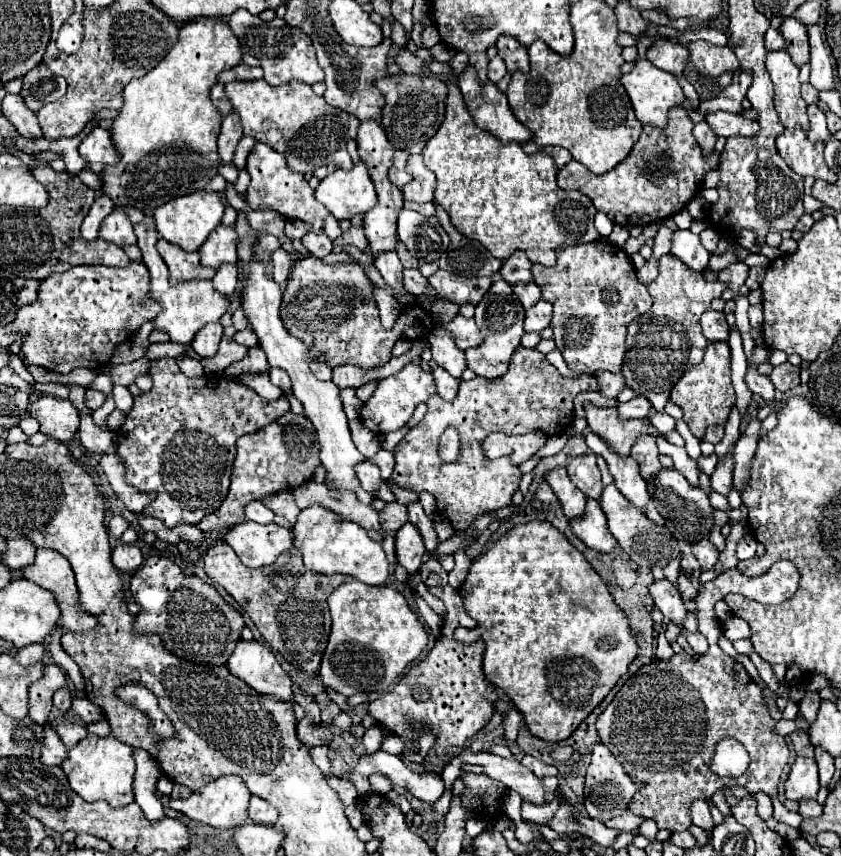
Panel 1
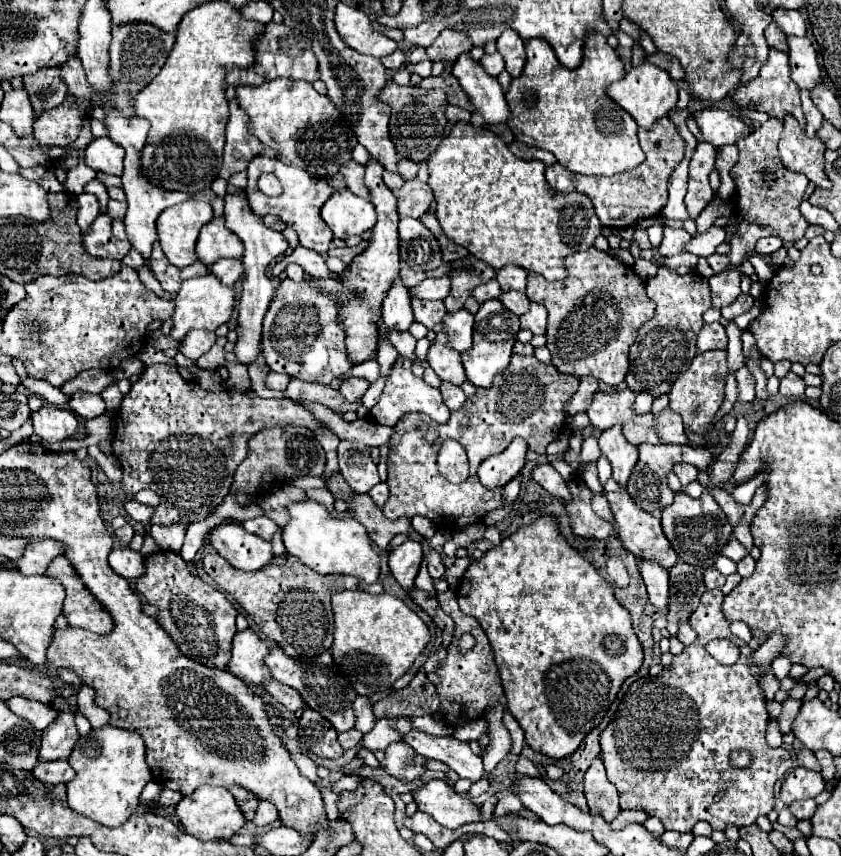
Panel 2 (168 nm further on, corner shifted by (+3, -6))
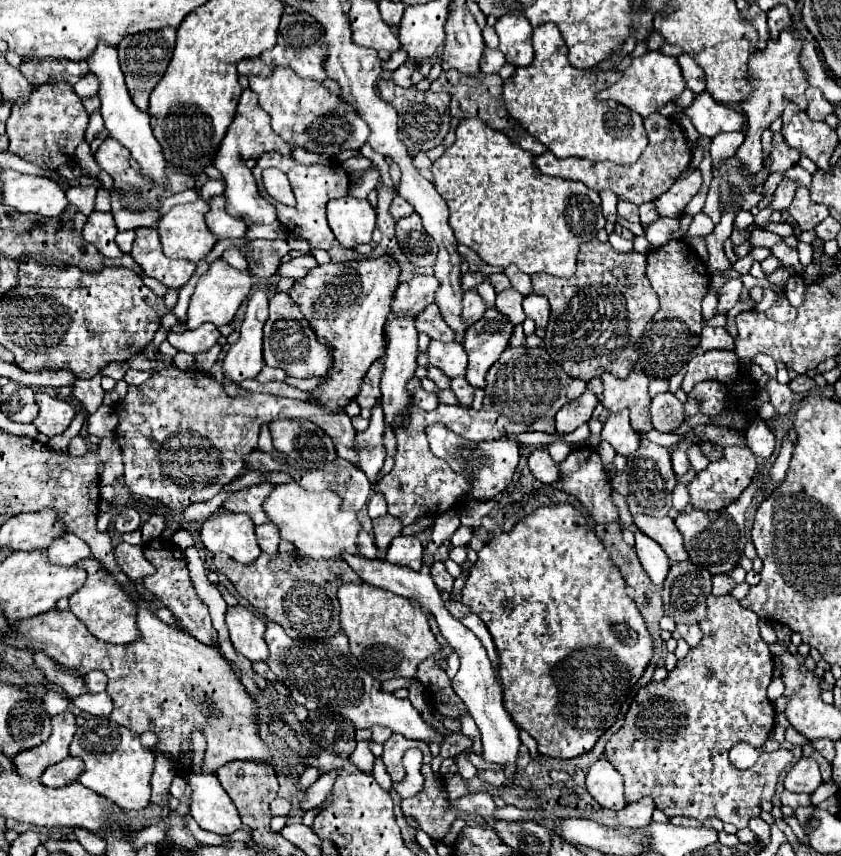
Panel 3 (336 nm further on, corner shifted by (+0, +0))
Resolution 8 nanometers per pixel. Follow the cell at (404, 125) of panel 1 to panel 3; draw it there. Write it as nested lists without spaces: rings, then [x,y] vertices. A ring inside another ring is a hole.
[[[393,79],[379,81],[377,85],[379,95],[387,99],[397,111],[399,111],[399,139],[407,149],[417,149],[417,151],[429,151],[437,145],[443,143],[445,135],[449,133],[449,93],[439,91],[419,91],[415,85],[411,87],[399,87]]]

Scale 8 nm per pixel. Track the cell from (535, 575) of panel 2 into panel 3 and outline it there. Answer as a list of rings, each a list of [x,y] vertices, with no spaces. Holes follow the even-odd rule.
[[[559,503],[553,507],[539,507],[535,513],[527,515],[523,521],[519,521],[511,531],[497,535],[495,539],[487,541],[485,547],[477,553],[477,563],[473,563],[467,583],[461,591],[461,603],[467,605],[473,613],[481,617],[481,621],[487,625],[495,647],[499,655],[499,681],[503,687],[503,703],[513,717],[513,721],[525,729],[539,745],[539,753],[559,759],[573,759],[583,753],[587,753],[595,741],[605,733],[607,727],[613,725],[623,695],[637,683],[645,667],[649,665],[649,659],[653,655],[653,641],[645,627],[643,617],[639,615],[639,609],[635,607],[633,599],[625,593],[625,581],[619,573],[619,569],[613,565],[611,557],[607,555],[607,549],[597,543],[595,531],[587,527],[585,517],[571,505],[571,503]]]

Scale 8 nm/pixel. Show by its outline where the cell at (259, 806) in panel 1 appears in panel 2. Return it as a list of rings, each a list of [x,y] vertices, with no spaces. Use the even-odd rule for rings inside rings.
[[[260,801],[256,817],[254,817],[252,823],[260,825],[260,827],[266,827],[266,825],[272,825],[276,819],[278,819],[278,809],[270,801]]]

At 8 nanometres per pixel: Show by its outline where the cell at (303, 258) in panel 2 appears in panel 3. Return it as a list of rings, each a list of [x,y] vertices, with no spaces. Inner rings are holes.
[[[301,255],[301,257],[295,257],[287,263],[283,263],[279,267],[279,275],[283,277],[293,277],[293,279],[301,279],[303,275],[307,275],[307,271],[311,271],[313,267],[317,267],[317,261],[313,255]]]

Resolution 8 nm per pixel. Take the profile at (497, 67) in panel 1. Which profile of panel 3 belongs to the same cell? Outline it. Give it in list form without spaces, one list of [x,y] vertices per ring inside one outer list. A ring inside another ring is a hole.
[[[485,49],[481,59],[481,71],[483,73],[499,73],[499,69],[505,65],[505,55],[499,49]]]

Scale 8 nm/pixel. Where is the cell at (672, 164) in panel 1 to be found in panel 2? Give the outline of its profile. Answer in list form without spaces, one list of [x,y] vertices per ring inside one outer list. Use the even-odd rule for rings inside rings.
[[[662,117],[660,121],[656,121],[656,125],[652,125],[652,129],[638,129],[638,139],[642,151],[646,153],[646,161],[632,171],[624,171],[612,177],[594,177],[594,175],[588,177],[588,175],[576,175],[566,167],[562,167],[560,163],[556,163],[552,167],[546,167],[546,181],[550,183],[552,189],[560,193],[580,191],[588,195],[594,203],[600,223],[610,229],[624,229],[640,219],[660,215],[660,211],[668,201],[668,179],[684,157],[684,141],[678,135],[678,129],[670,117]]]

